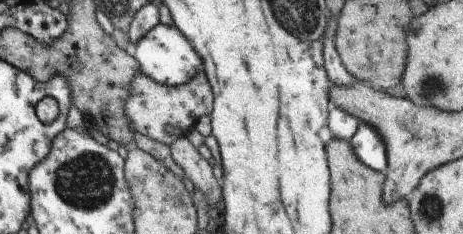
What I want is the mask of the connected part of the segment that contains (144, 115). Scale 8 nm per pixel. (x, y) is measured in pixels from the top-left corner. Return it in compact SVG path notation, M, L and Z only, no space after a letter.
M203 71L184 85L176 87L161 86L140 72L132 80L130 93L125 103L126 115L130 118L137 133L169 146L181 137L181 134L191 131L198 117L209 116L211 108L213 108L213 92Z

